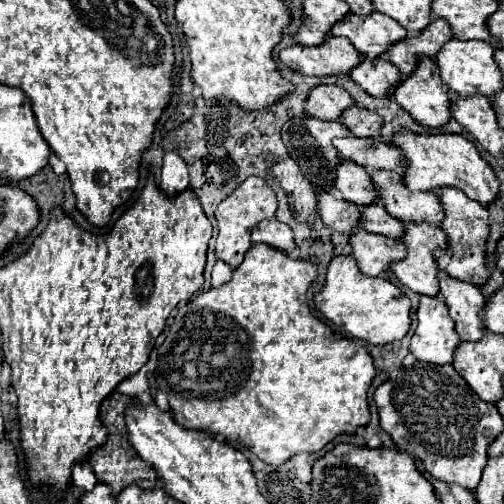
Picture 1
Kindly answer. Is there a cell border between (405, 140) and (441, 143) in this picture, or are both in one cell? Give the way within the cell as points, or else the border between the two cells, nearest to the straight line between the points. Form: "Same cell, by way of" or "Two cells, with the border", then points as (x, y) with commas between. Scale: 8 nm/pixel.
Same cell, by way of (412, 146), (418, 144)

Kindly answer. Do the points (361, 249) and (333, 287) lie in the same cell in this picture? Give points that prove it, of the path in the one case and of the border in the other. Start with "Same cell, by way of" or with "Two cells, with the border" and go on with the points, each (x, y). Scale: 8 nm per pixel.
Two cells, with the border (351, 255), (353, 256), (353, 259), (356, 260), (360, 272), (363, 272), (366, 276), (384, 276)

